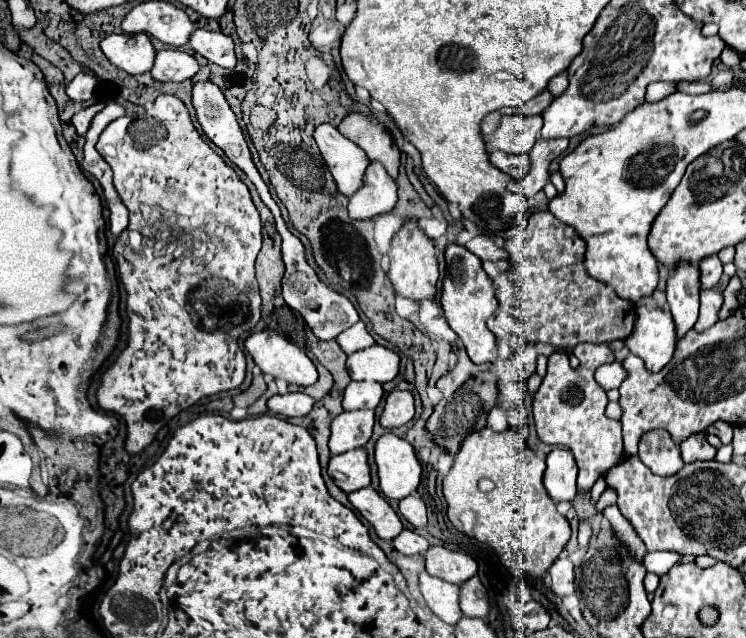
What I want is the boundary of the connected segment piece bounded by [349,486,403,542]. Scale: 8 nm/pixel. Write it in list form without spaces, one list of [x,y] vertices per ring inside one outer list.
[[[371,486],[351,492],[349,502],[351,502],[353,510],[373,526],[373,530],[379,538],[389,542],[389,540],[393,540],[393,536],[397,536],[403,530],[403,524],[401,524],[397,512]]]

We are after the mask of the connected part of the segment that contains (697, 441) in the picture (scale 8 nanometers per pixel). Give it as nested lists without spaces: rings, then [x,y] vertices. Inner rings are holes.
[[[697,432],[697,434],[691,434],[689,438],[685,438],[681,444],[681,456],[683,456],[683,462],[695,462],[695,460],[713,460],[715,458],[715,448],[707,442],[705,434],[703,432]]]

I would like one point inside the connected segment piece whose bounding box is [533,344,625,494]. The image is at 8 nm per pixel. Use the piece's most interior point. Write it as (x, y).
(569, 408)

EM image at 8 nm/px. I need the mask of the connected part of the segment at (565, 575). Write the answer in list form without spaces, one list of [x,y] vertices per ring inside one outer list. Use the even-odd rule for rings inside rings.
[[[557,560],[551,568],[549,568],[549,576],[551,576],[551,592],[557,598],[565,598],[569,594],[575,592],[573,586],[573,566],[567,560]]]

